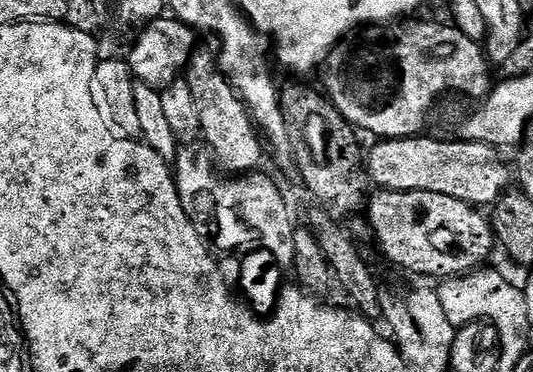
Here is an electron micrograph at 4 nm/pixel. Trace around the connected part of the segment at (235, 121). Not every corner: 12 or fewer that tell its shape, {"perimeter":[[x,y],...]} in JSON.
{"perimeter":[[201,48],[183,80],[216,168],[248,175],[263,141],[220,60]]}

